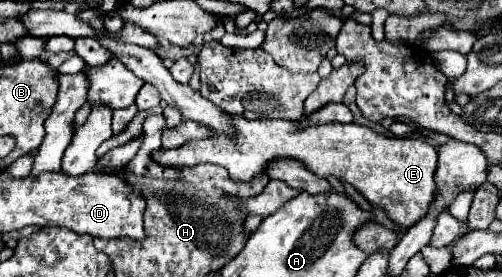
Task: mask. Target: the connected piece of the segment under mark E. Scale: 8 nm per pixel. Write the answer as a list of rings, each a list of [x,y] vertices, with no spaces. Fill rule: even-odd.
[[[231,116],[237,128],[235,138],[213,138],[201,142],[189,142],[177,150],[157,152],[153,158],[161,166],[197,166],[197,164],[219,164],[227,168],[229,176],[237,182],[247,182],[249,178],[263,172],[265,162],[281,156],[301,158],[319,176],[345,178],[353,184],[373,208],[387,212],[397,224],[411,228],[415,222],[427,216],[429,206],[435,200],[437,184],[437,150],[425,138],[395,138],[373,132],[359,124],[313,124],[309,128],[299,128],[297,122],[289,120],[245,120],[241,116]]]

